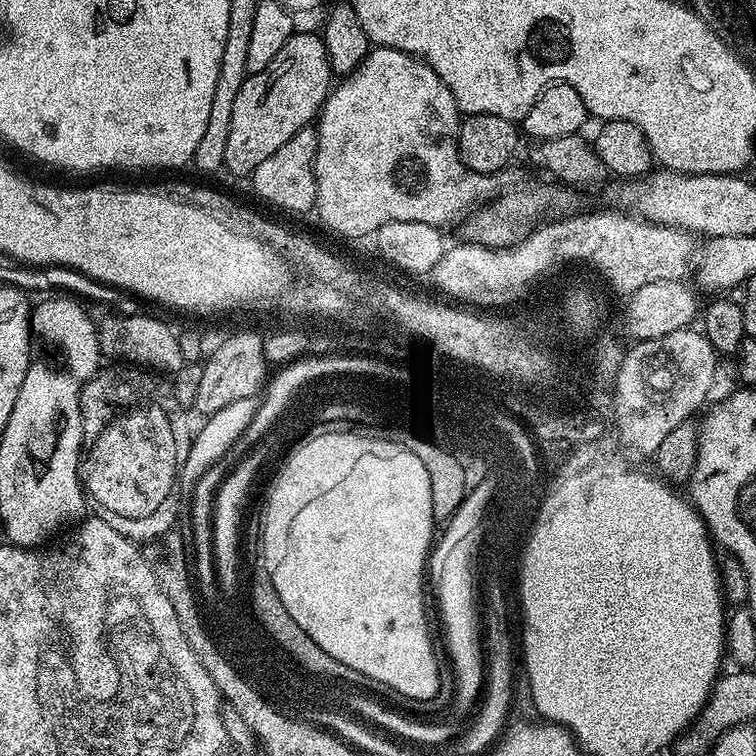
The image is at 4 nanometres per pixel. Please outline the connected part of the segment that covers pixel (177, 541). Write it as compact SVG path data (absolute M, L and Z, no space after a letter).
M173 530L145 543L142 548L143 554L148 559L150 570L154 570L154 578L158 578L158 586L162 586L162 594L170 598L170 606L174 606L174 614L178 614L178 626L182 626L182 634L186 634L186 642L190 642L190 650L198 654L202 666L206 666L210 678L214 678L214 686L219 690L221 697L227 704L234 706L238 714L242 714L242 722L250 726L255 736L262 734L262 704L260 700L256 700L256 692L252 692L252 688L248 688L248 684L244 684L244 680L240 680L240 676L236 676L236 672L232 672L232 668L228 668L228 664L224 664L224 660L220 660L216 652L212 652L212 644L204 640L204 632L201 631L200 622L196 617L200 604L197 589L194 587L194 576L190 571L190 548L185 537L183 540L178 532Z

